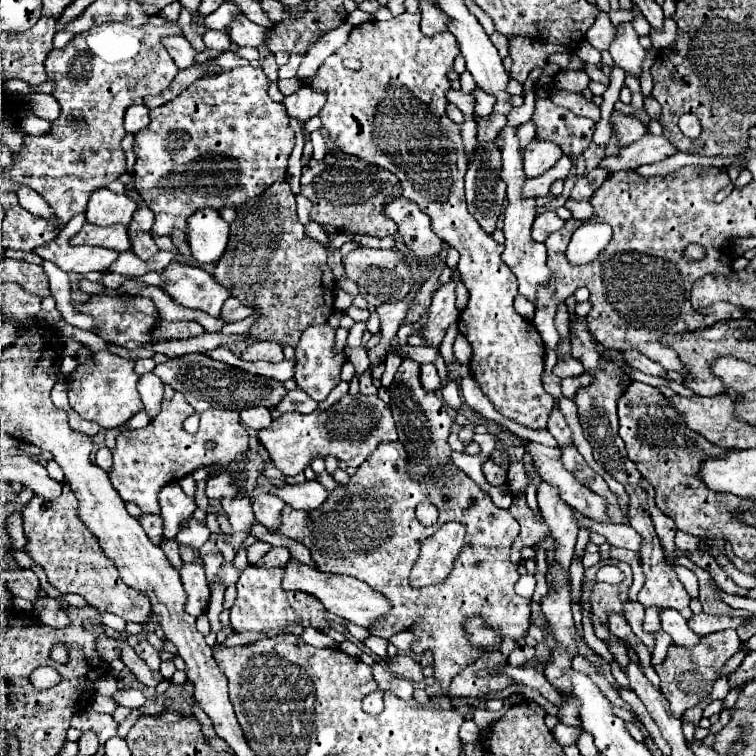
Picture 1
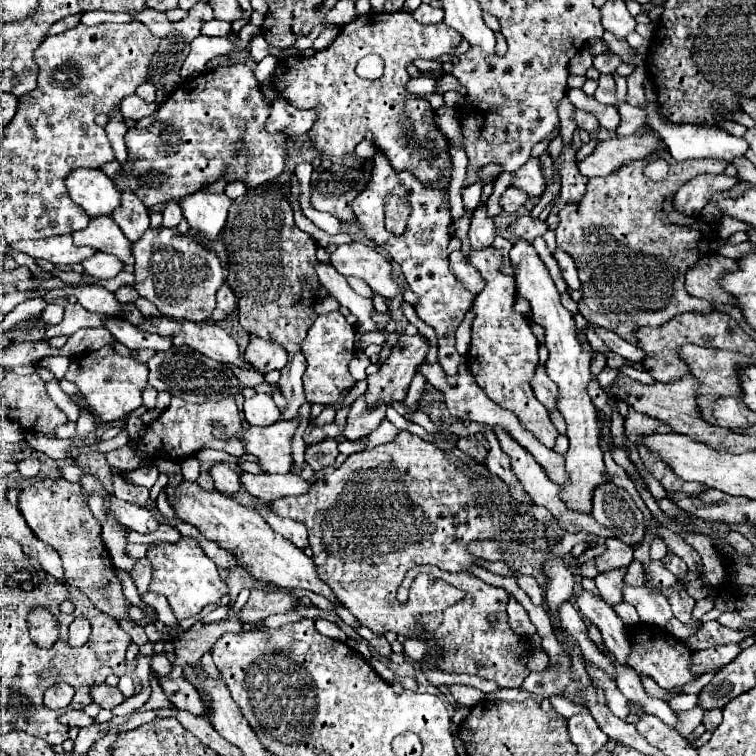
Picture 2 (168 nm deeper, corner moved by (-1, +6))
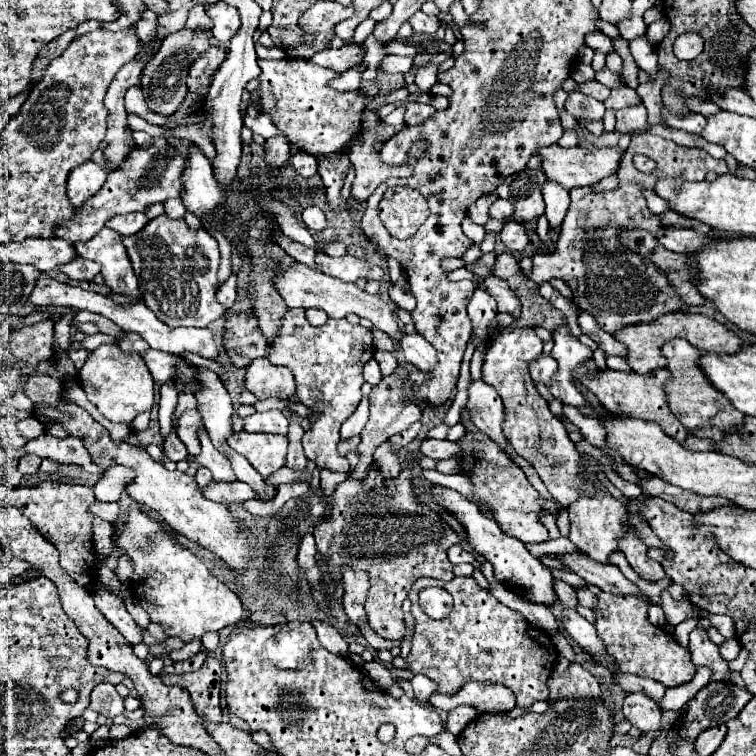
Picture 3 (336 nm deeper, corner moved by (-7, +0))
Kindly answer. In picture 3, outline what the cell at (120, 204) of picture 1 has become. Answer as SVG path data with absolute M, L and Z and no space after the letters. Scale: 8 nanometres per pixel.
M85 162L79 168L73 168L67 178L67 196L75 208L83 206L91 196L99 192L105 184L107 172L95 162Z

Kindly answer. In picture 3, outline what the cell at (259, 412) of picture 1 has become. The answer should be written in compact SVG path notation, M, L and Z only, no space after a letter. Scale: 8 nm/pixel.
M279 410L255 412L245 418L245 432L267 432L267 434L287 434L289 420Z

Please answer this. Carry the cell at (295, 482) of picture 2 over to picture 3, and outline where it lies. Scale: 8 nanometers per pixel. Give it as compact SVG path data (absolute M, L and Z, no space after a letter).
M209 482L207 488L201 488L203 496L207 496L209 500L221 502L221 504L231 504L231 502L243 502L249 498L255 498L255 492L251 490L249 484L245 482Z

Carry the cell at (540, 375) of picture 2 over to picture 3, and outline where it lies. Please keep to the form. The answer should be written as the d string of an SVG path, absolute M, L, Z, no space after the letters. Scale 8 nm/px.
M541 354L539 358L535 358L535 362L531 362L531 378L533 380L541 380L541 382L549 382L549 378L557 372L557 360L551 354Z

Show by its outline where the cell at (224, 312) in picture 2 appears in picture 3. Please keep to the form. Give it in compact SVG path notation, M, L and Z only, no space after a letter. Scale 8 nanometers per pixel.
M231 276L223 286L219 286L219 290L217 290L217 300L219 300L223 306L231 308L231 306L235 304L235 296L237 296L237 276Z

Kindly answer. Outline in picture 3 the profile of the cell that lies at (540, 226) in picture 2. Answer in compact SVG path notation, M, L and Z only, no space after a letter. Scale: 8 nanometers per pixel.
M513 220L505 222L499 236L501 236L501 242L513 252L523 252L527 248L527 244L529 244L529 236L525 234L525 228L521 224L513 222Z

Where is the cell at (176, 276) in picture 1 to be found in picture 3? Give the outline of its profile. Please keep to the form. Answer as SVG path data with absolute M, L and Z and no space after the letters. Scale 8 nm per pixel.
M167 214L157 216L155 220L147 222L147 228L141 228L135 236L121 236L129 260L133 264L135 276L139 280L139 288L143 294L145 306L165 324L171 326L193 326L193 328L207 328L211 322L225 316L227 308L223 308L215 300L215 282L217 282L217 268L219 268L219 246L217 240L203 228L191 230L183 218L173 220Z

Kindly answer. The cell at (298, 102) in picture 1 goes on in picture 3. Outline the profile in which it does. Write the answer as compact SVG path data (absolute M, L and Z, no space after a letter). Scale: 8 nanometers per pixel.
M275 136L275 138L269 138L265 144L265 162L271 166L271 168L283 168L287 162L289 162L289 142L283 138L283 136Z

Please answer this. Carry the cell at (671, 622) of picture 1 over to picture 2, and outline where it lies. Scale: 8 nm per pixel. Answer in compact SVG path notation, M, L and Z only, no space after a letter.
M625 584L623 586L623 598L625 598L625 602L629 602L629 604L633 604L637 608L639 618L643 622L649 622L649 624L665 628L667 620L673 618L669 602L661 592L651 592L645 586L633 588L633 586Z

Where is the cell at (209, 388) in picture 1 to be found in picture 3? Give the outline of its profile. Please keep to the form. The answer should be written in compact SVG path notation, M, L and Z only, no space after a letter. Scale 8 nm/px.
M151 348L143 352L143 360L157 384L165 384L167 380L175 378L177 390L185 390L185 392L197 390L195 366L191 366L187 360L167 352L155 352Z

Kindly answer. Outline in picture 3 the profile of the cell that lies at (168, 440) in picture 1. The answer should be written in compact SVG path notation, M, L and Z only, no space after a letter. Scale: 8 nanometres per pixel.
M187 410L181 420L179 420L179 428L177 428L177 436L179 440L187 446L187 452L195 458L199 456L201 452L201 446L199 446L199 438L197 438L197 430L203 426L203 420L201 420L201 414L199 410Z

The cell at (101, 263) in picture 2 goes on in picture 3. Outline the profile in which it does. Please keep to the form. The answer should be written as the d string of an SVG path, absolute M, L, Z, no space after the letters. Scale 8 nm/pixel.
M77 256L75 260L63 264L63 268L59 268L59 272L63 272L71 280L93 280L101 272L101 268L99 268L99 264Z

